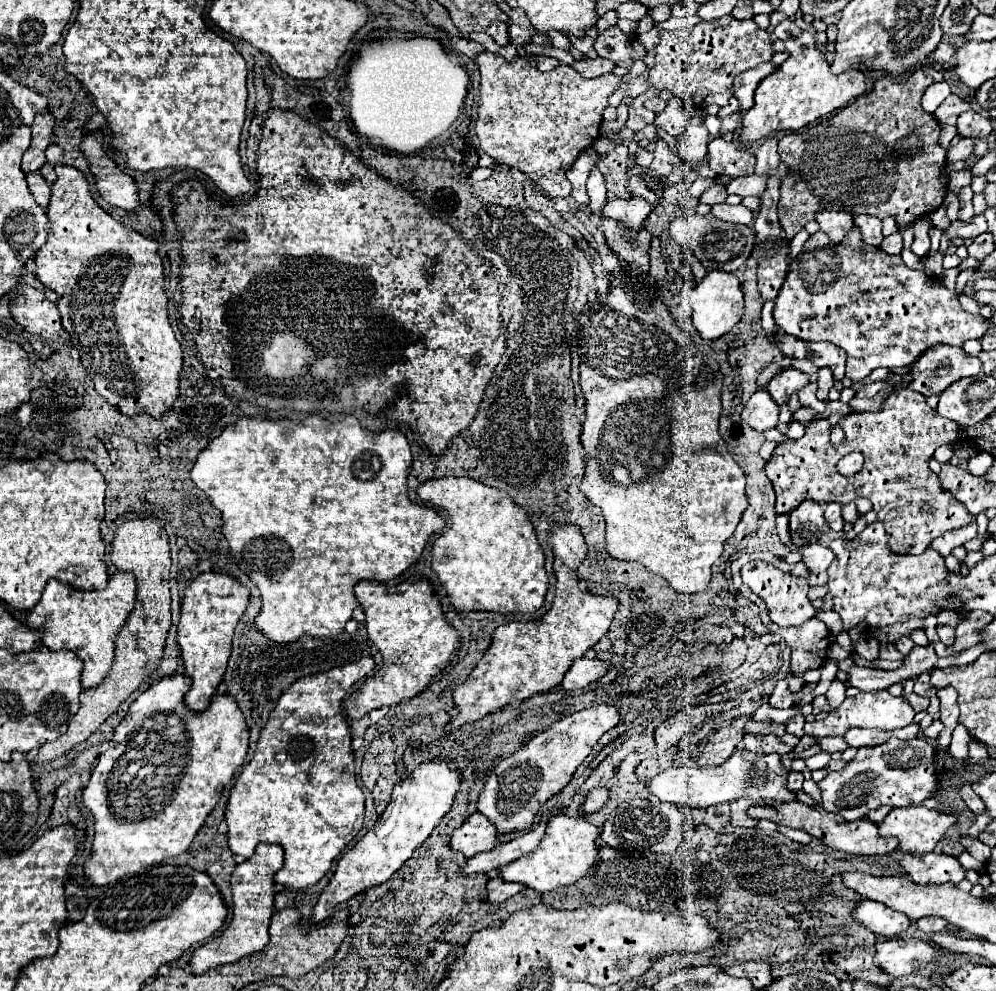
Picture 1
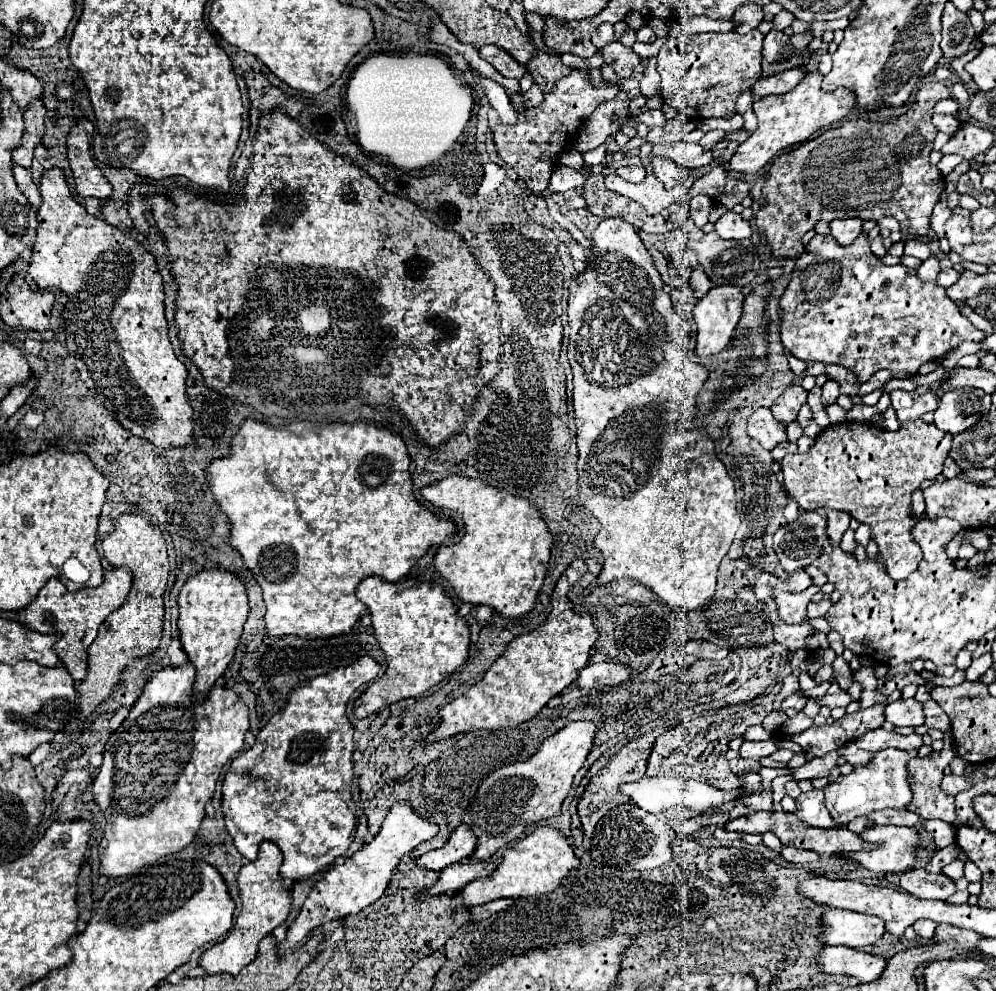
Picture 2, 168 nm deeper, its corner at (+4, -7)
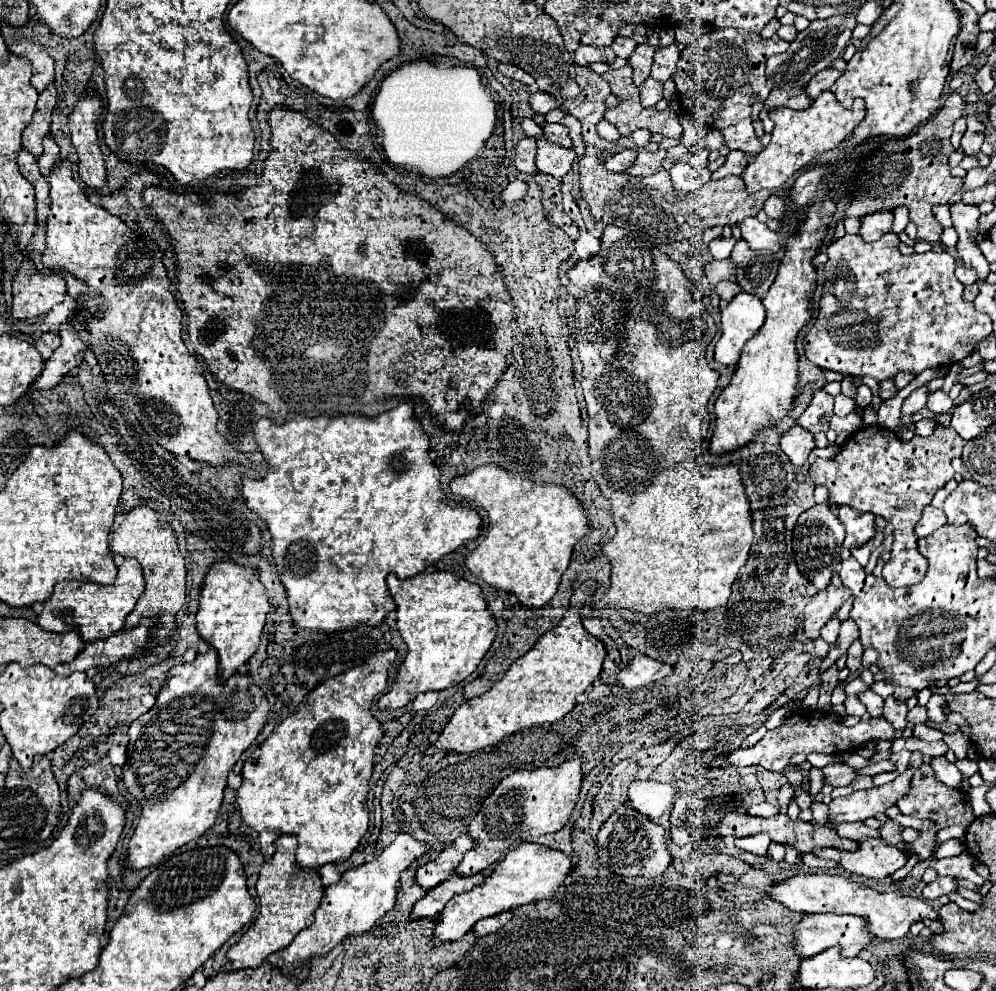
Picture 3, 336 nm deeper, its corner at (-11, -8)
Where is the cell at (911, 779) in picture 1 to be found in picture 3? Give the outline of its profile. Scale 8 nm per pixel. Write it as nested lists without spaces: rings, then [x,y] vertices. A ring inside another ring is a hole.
[[[912,752],[908,768],[896,776],[896,780],[884,784],[884,786],[874,786],[870,790],[858,790],[842,798],[834,798],[828,808],[828,816],[832,824],[840,822],[856,822],[856,820],[866,820],[870,816],[876,816],[880,812],[886,812],[890,806],[894,806],[900,798],[904,798],[910,790],[910,780],[914,770],[922,764],[922,754]]]

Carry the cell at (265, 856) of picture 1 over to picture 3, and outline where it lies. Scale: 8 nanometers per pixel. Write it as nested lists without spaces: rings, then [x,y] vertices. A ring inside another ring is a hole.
[[[280,836],[276,840],[276,852],[274,856],[262,864],[256,892],[260,900],[260,914],[254,920],[254,924],[244,932],[240,942],[236,942],[226,958],[230,962],[240,964],[242,968],[258,968],[270,954],[278,952],[280,948],[286,948],[294,936],[308,928],[314,922],[314,910],[318,908],[324,888],[320,882],[320,876],[316,870],[302,870],[296,862],[296,836]]]

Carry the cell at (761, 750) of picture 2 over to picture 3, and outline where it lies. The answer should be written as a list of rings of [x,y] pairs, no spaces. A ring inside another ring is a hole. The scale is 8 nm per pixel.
[[[818,709],[800,710],[796,714],[790,714],[786,722],[768,733],[752,748],[738,748],[736,752],[730,754],[730,762],[734,766],[752,766],[758,764],[766,770],[782,772],[782,768],[788,766],[790,758],[798,752],[812,754],[812,752],[824,752],[824,754],[838,754],[838,752],[848,752],[848,750],[858,750],[858,746],[852,746],[852,727],[847,727],[842,721],[832,720],[828,714],[820,712]]]

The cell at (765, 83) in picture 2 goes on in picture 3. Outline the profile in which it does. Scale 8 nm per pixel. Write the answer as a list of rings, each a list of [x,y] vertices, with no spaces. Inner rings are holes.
[[[834,68],[820,70],[820,74],[816,74],[816,78],[812,78],[812,82],[808,82],[808,86],[806,86],[808,98],[818,98],[822,92],[832,90],[832,88],[834,88],[834,82],[838,80],[840,74],[842,74],[842,72],[838,72],[838,70],[834,70]]]

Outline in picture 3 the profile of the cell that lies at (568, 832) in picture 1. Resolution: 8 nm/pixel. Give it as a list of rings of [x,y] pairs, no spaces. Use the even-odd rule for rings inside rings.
[[[524,842],[518,848],[510,850],[506,858],[496,866],[496,870],[484,880],[484,884],[454,896],[444,912],[440,914],[440,922],[434,930],[436,944],[446,940],[460,940],[480,918],[488,918],[494,914],[500,914],[504,910],[512,910],[522,904],[548,900],[556,894],[558,886],[564,882],[564,878],[572,872],[572,860],[560,850],[548,848],[544,844],[536,842]]]

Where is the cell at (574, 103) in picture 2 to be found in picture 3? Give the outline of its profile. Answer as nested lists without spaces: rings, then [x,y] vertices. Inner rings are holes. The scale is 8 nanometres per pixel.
[[[524,136],[518,146],[516,146],[516,158],[514,158],[514,166],[520,172],[530,172],[536,174],[536,138],[532,136]]]

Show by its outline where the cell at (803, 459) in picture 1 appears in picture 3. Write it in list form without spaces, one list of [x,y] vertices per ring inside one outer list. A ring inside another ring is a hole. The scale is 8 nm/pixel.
[[[940,424],[932,436],[914,436],[908,442],[898,438],[898,434],[888,428],[862,426],[840,446],[840,452],[834,458],[816,458],[812,462],[808,472],[814,484],[828,488],[830,504],[848,504],[852,508],[872,512],[886,518],[894,526],[890,560],[882,570],[882,578],[886,578],[886,584],[890,588],[912,586],[924,578],[928,560],[918,550],[918,536],[914,534],[914,526],[922,516],[922,508],[931,503],[944,482],[954,478],[950,462],[962,454],[962,448],[964,440],[956,434],[956,430]]]

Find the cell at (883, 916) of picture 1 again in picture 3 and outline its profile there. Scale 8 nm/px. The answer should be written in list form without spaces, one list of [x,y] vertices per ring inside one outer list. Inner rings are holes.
[[[808,914],[796,926],[794,938],[796,938],[796,948],[802,958],[816,956],[830,946],[840,946],[842,954],[852,958],[852,956],[858,956],[874,940],[874,934],[868,930],[868,922],[864,918],[856,918],[848,914],[842,914],[842,916],[840,914]]]

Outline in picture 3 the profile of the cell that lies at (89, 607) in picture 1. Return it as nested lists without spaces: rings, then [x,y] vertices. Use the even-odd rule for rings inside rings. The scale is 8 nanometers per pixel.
[[[126,558],[118,568],[116,582],[112,586],[102,586],[96,582],[60,582],[56,584],[52,596],[44,602],[44,610],[38,616],[38,624],[51,632],[63,633],[78,629],[84,642],[104,640],[124,626],[124,618],[134,608],[138,596],[144,592],[142,566],[134,558]]]

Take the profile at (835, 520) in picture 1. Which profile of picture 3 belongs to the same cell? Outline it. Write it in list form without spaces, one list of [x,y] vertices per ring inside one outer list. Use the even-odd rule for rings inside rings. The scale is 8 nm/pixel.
[[[850,506],[838,508],[838,518],[846,528],[846,548],[858,548],[874,536],[874,516],[870,512],[860,512]]]

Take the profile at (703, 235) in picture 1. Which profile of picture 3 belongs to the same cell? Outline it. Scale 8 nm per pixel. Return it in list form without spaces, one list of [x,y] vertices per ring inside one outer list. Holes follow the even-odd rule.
[[[738,240],[730,260],[736,264],[736,282],[738,286],[762,298],[768,288],[772,286],[776,272],[778,272],[778,256],[776,254],[764,254],[764,250],[752,250],[744,240]]]

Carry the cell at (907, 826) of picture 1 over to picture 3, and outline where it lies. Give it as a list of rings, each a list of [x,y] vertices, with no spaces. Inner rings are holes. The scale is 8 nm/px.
[[[866,838],[860,844],[858,852],[836,850],[836,848],[816,848],[816,856],[836,860],[844,870],[852,874],[862,874],[868,878],[886,878],[892,876],[898,868],[906,864],[904,850],[886,844],[882,838]]]

